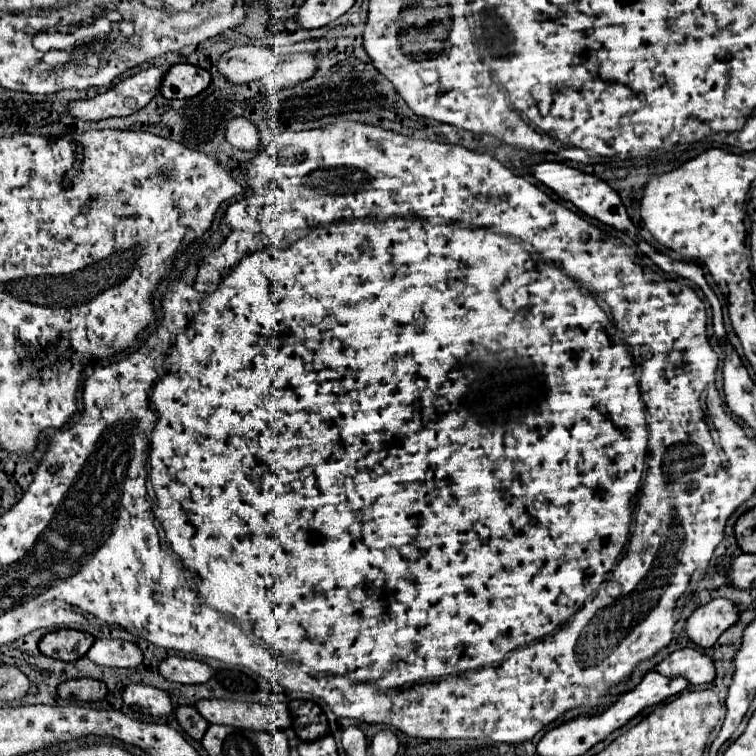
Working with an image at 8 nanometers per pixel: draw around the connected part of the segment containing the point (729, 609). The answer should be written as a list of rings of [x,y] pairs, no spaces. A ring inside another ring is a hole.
[[[714,599],[704,607],[698,607],[688,623],[686,633],[688,637],[700,647],[712,647],[716,639],[736,625],[740,619],[740,609],[730,599]]]

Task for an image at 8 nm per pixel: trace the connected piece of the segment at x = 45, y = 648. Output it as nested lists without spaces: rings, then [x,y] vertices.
[[[60,629],[44,635],[38,647],[46,657],[60,659],[60,661],[76,661],[88,653],[92,643],[94,643],[94,637],[90,633]]]

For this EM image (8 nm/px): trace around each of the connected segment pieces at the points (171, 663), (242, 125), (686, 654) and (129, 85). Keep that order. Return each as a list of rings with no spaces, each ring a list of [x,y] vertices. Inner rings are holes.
[[[168,657],[160,663],[160,675],[168,681],[176,683],[206,683],[212,677],[212,669],[196,659],[186,659],[186,657]]]
[[[234,117],[228,121],[226,125],[226,137],[230,139],[230,143],[236,143],[236,147],[250,151],[256,149],[260,145],[260,135],[258,135],[258,127],[246,119],[246,117]]]
[[[684,647],[674,651],[656,667],[656,671],[666,677],[684,675],[692,685],[712,683],[716,679],[714,661],[694,647]]]
[[[150,67],[146,71],[140,71],[128,79],[122,79],[120,83],[116,83],[112,89],[96,95],[94,99],[82,99],[82,101],[70,101],[68,103],[68,113],[76,119],[82,119],[82,121],[100,121],[100,119],[106,119],[106,117],[124,117],[124,115],[132,115],[134,111],[142,109],[144,105],[148,105],[148,101],[158,95],[158,89],[160,89],[160,81],[162,77],[166,75],[164,69],[156,69],[156,67]]]

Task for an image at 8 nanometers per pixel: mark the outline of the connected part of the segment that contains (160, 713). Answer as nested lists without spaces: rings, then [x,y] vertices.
[[[128,685],[124,689],[124,703],[134,711],[152,717],[168,717],[172,713],[172,703],[166,691],[148,685]]]

